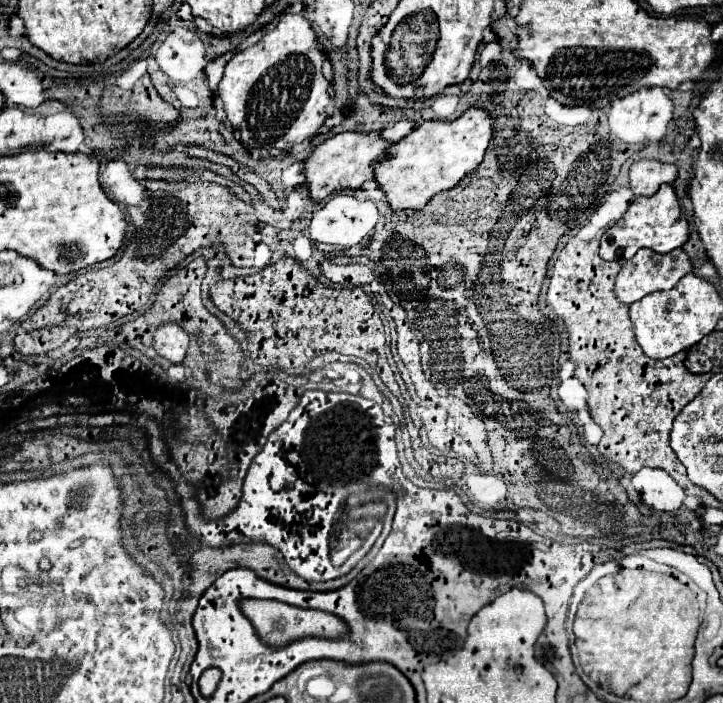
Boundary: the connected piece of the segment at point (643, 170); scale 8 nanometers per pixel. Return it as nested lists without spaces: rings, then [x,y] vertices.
[[[637,160],[629,170],[629,188],[637,196],[651,196],[661,184],[673,182],[677,168],[673,164],[663,164],[659,160]]]

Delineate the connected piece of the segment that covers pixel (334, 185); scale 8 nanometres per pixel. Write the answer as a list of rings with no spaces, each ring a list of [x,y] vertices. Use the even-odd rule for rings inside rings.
[[[343,132],[335,138],[325,140],[319,144],[313,154],[303,162],[305,164],[305,178],[309,186],[309,196],[313,202],[321,202],[333,192],[345,190],[345,188],[361,188],[363,182],[373,180],[373,164],[381,162],[387,154],[387,148],[391,144],[385,142],[377,132],[361,134],[361,132]]]

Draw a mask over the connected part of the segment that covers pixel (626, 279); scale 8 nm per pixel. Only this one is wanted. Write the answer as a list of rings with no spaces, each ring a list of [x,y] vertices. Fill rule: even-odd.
[[[677,248],[669,254],[657,254],[651,250],[639,250],[637,256],[629,258],[625,262],[625,266],[621,268],[617,282],[615,282],[615,294],[621,302],[625,304],[633,304],[637,300],[641,300],[647,294],[653,294],[657,290],[671,290],[675,288],[675,284],[687,276],[689,272],[693,272],[693,262],[689,258],[689,254],[683,248]]]

